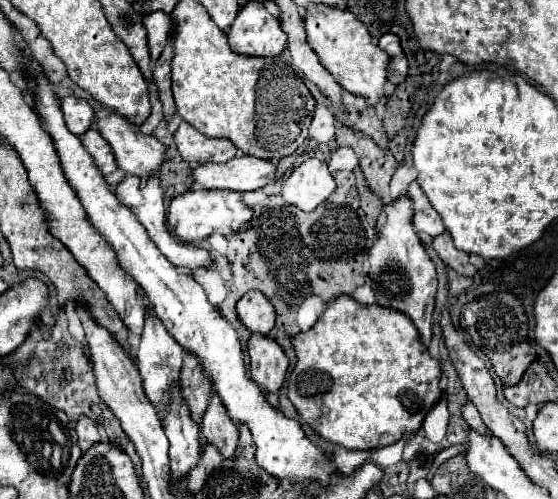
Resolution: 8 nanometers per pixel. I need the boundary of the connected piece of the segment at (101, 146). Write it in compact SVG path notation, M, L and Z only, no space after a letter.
M95 127L89 129L89 131L81 137L81 143L83 143L83 147L93 155L95 165L99 167L99 171L101 171L103 175L109 175L109 173L113 173L113 171L117 169L115 155L113 155L109 143L101 137L101 133L99 133Z

